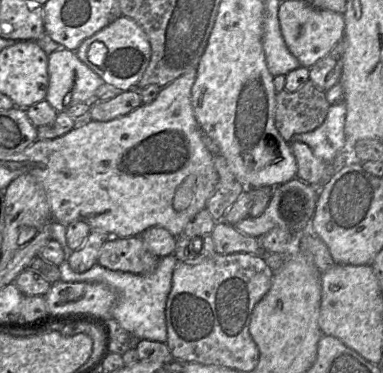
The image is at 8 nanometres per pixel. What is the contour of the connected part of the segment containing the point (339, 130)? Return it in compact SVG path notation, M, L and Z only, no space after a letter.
M336 83L325 92L325 96L328 110L323 123L313 131L294 135L291 142L303 142L317 158L332 162L340 152L348 148L344 131L346 103L342 85Z

